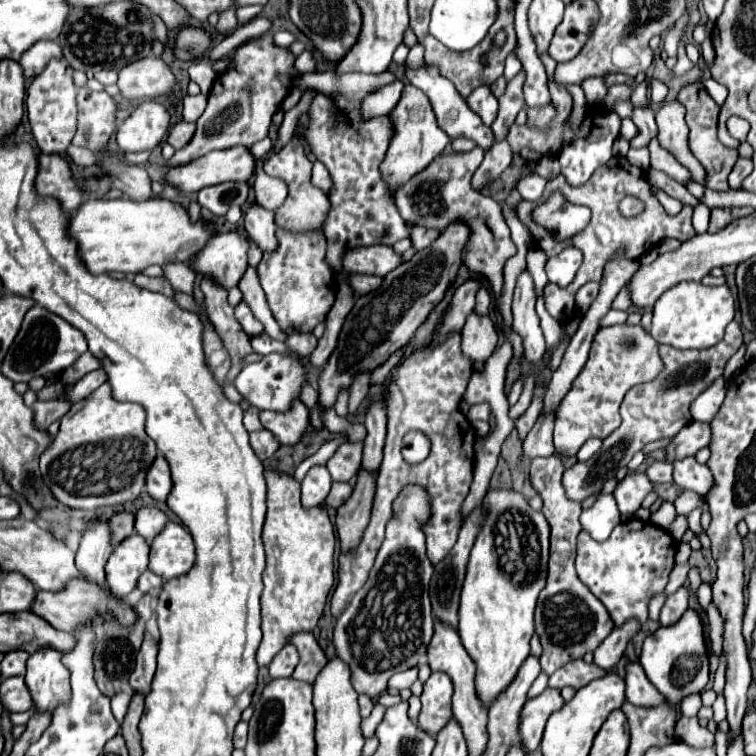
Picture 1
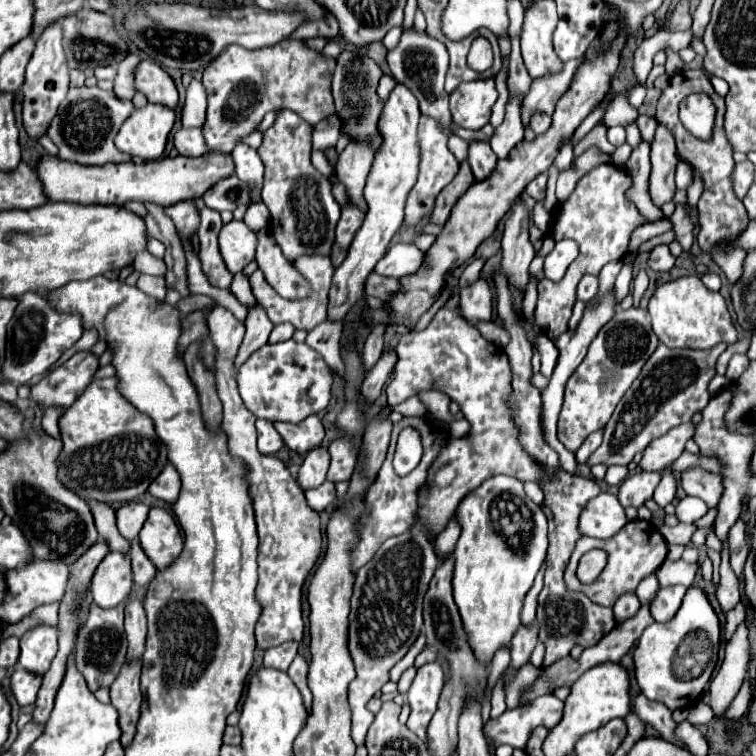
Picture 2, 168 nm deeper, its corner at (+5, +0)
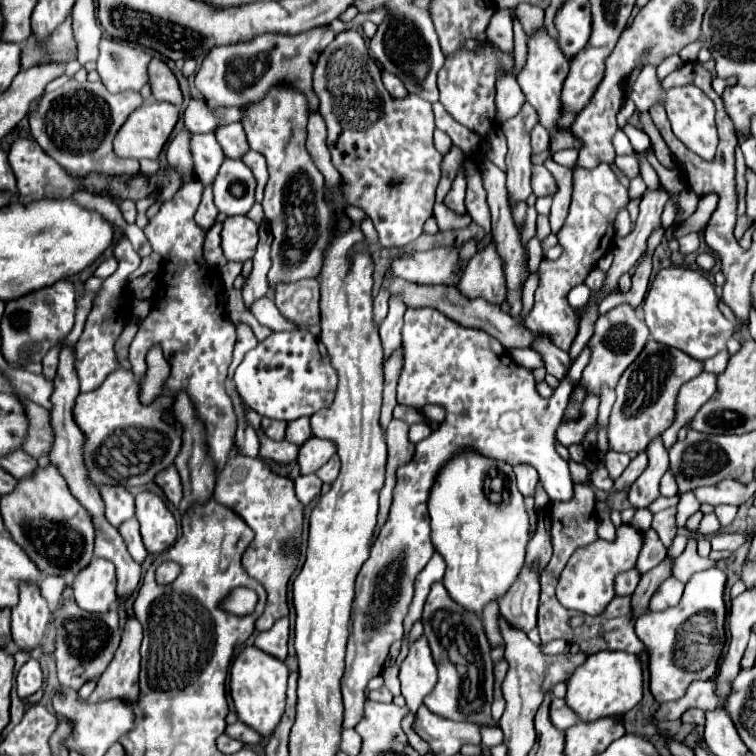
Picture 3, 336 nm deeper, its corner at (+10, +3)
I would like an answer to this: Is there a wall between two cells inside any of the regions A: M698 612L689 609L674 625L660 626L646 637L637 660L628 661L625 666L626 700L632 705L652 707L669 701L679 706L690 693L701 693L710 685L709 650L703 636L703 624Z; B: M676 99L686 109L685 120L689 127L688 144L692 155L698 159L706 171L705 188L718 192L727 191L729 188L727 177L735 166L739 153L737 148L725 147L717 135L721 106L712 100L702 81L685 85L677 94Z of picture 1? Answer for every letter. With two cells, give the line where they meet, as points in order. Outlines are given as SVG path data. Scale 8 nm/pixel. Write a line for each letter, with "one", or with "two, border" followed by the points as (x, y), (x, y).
A: two, border (638, 660), (647, 680), (665, 699)
B: one

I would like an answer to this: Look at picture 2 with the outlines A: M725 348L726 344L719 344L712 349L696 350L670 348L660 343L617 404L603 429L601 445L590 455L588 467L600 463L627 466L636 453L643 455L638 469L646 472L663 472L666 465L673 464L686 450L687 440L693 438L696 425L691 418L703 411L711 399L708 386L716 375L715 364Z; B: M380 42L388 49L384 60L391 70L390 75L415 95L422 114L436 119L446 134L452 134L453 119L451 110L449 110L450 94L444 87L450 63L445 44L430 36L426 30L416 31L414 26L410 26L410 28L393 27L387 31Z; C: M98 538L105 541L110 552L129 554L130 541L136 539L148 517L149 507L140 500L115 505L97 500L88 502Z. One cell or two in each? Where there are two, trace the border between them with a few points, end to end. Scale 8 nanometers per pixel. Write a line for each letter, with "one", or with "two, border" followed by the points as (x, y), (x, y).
A: two, border (690, 422), (682, 422), (674, 426), (655, 438), (642, 452)
B: two, border (402, 28), (395, 45), (388, 50)
C: two, border (116, 507), (116, 529), (129, 542)

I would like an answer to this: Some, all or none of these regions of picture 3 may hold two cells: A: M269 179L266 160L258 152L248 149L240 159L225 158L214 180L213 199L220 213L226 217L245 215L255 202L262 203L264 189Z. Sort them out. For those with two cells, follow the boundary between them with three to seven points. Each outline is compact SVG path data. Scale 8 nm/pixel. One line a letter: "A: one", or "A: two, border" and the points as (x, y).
A: two, border (238, 159), (253, 175), (255, 180), (255, 201)

